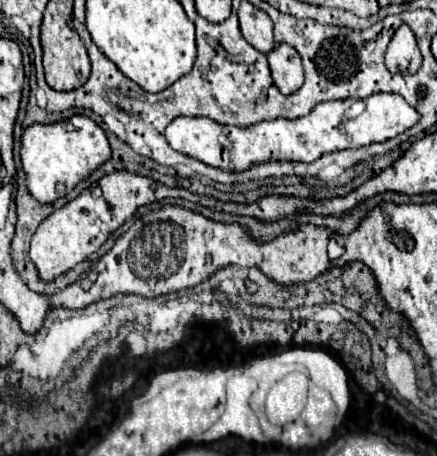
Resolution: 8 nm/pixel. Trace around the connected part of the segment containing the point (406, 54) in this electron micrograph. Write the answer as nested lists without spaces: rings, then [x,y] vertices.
[[[401,26],[385,52],[385,66],[393,74],[413,74],[421,68],[421,52],[409,26]]]

